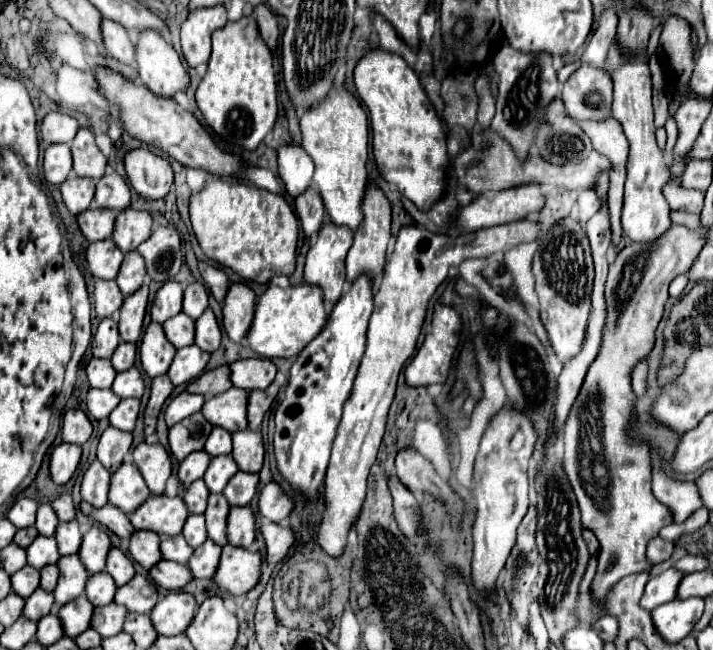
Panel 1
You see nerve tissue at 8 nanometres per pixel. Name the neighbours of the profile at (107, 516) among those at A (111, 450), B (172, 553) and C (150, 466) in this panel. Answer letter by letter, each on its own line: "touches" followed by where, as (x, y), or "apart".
A: apart
B: apart
C: apart

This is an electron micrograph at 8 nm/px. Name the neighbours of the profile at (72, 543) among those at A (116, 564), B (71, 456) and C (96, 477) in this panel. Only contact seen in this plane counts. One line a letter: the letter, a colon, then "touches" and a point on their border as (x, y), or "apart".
A: apart
B: apart
C: apart

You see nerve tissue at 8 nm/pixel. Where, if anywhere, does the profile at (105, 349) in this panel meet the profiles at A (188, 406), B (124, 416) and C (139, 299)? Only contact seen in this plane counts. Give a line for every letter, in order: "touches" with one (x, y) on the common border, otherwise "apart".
A: apart
B: apart
C: touches (117, 329)

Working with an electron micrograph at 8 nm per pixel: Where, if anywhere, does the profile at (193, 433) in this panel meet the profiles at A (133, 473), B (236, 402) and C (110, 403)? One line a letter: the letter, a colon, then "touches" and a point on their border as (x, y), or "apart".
A: apart
B: touches (206, 419)
C: apart

